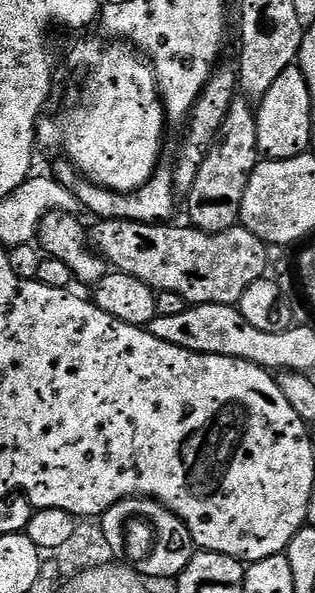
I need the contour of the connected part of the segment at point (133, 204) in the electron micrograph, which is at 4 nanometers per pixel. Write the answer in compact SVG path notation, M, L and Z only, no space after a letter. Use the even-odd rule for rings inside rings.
M66 159L60 161L59 165L52 170L53 176L61 185L68 187L72 195L76 195L78 204L83 210L87 209L88 212L95 213L95 218L103 221L135 221L149 225L170 223L175 220L174 212L178 209L180 197L175 190L174 169L170 165L159 164L152 177L138 190L131 193L118 193L83 176L70 161Z

